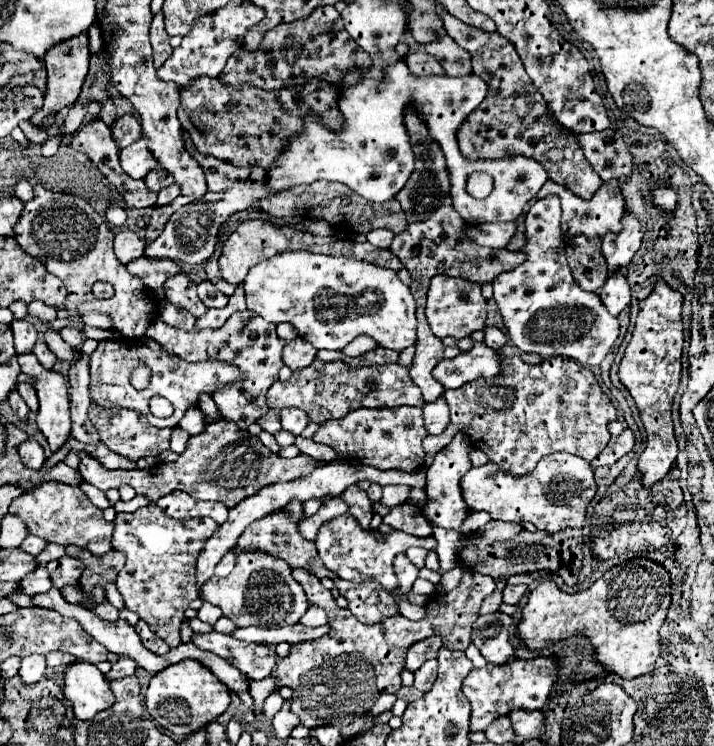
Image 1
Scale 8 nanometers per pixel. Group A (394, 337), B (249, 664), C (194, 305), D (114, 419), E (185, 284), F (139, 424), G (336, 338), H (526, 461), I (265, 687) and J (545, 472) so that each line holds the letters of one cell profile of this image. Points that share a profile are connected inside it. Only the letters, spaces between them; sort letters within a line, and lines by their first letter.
A G
B
C E
D F
H
I
J

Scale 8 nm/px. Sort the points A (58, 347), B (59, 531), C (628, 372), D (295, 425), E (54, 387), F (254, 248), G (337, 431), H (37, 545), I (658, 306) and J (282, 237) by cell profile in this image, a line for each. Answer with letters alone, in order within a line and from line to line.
A
B
C I
D
E
F J
G
H

